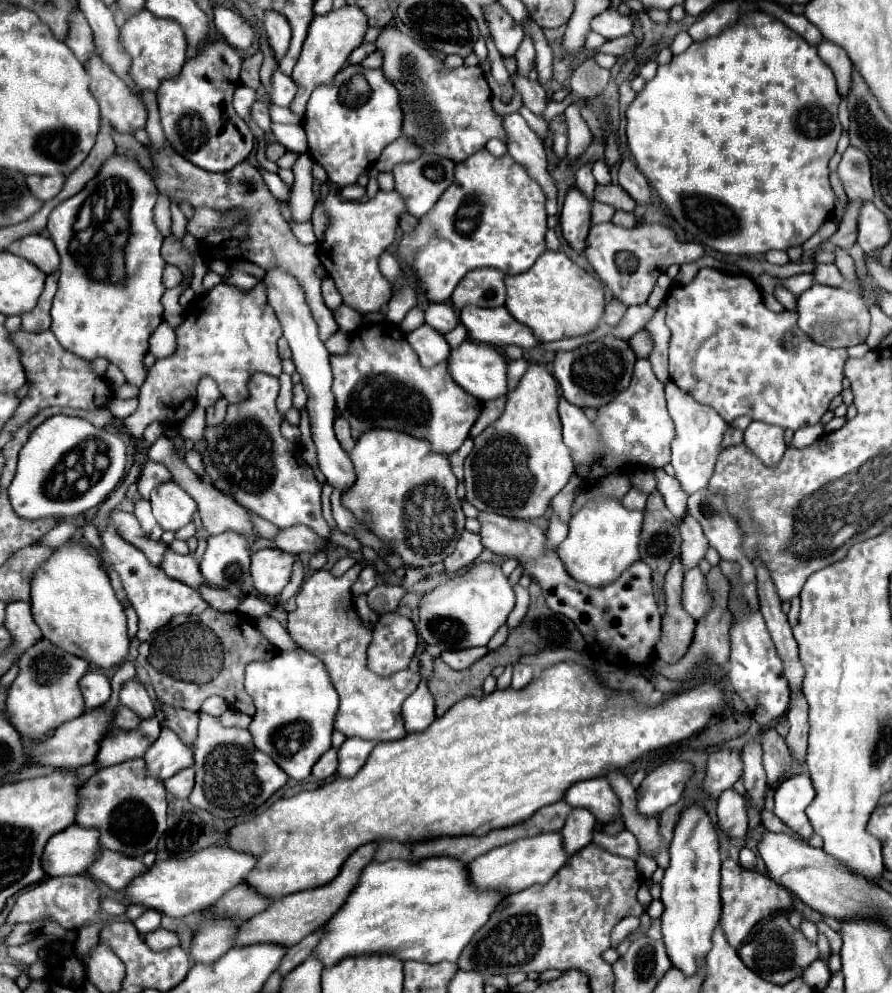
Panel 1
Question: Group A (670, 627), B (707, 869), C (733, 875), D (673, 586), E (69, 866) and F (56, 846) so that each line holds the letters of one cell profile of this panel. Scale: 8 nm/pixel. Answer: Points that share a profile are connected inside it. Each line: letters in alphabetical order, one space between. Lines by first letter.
A D
B
C
E F

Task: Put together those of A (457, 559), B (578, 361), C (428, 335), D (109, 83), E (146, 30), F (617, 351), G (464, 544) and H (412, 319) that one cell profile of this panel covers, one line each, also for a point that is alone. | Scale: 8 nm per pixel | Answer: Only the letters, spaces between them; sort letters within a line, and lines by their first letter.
A G
B F
C
D
E
H

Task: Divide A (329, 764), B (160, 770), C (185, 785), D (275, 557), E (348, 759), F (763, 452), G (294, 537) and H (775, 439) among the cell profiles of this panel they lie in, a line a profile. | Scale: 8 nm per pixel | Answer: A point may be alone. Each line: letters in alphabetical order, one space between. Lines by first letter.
A
B
C
D
E
F H
G

